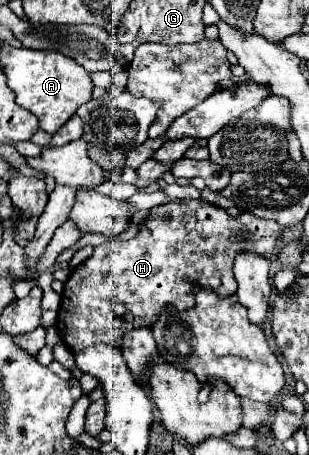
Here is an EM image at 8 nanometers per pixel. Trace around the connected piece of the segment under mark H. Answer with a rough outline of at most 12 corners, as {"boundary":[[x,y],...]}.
{"boundary":[[201,199],[153,207],[71,273],[73,353],[229,297],[235,253],[281,227]]}

